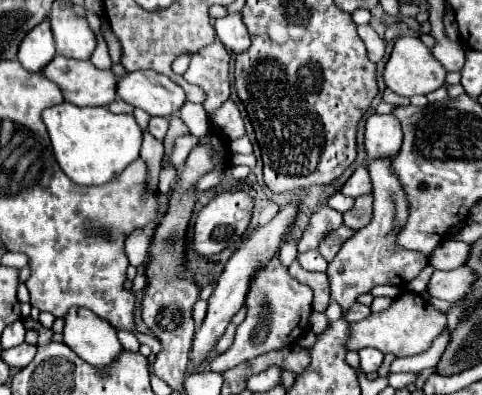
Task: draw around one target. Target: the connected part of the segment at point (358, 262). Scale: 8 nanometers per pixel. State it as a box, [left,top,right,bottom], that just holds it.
[326,157,428,311]

